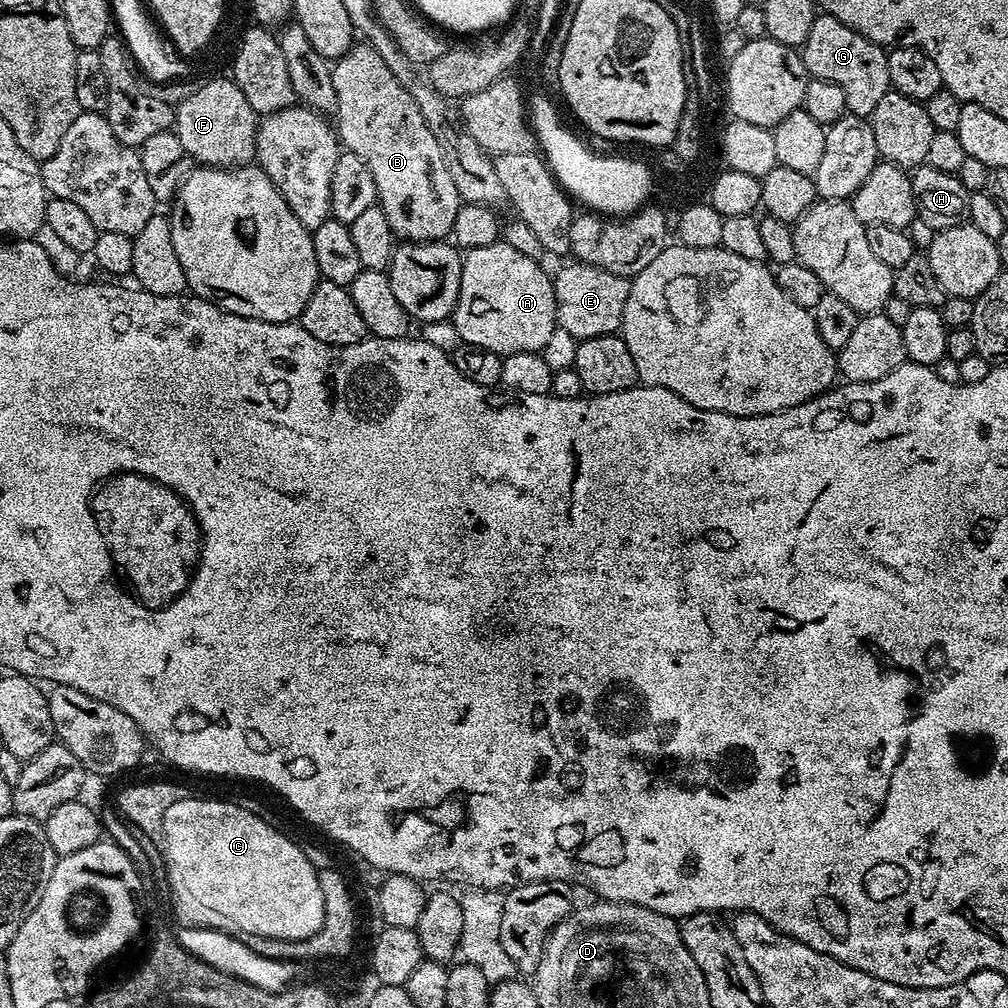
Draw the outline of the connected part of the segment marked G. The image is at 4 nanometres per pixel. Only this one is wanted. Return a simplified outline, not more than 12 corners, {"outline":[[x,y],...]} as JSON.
{"outline":[[817,15],[805,73],[834,82],[853,116],[891,88],[888,52]]}

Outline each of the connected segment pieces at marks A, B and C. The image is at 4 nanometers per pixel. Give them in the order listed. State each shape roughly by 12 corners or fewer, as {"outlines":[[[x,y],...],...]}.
{"outlines":[[[497,242],[462,256],[450,317],[506,357],[556,329],[552,276]],[[363,42],[332,64],[338,139],[393,237],[462,201],[412,95]],[[228,800],[174,802],[173,867],[244,932],[305,940],[317,865]]]}

